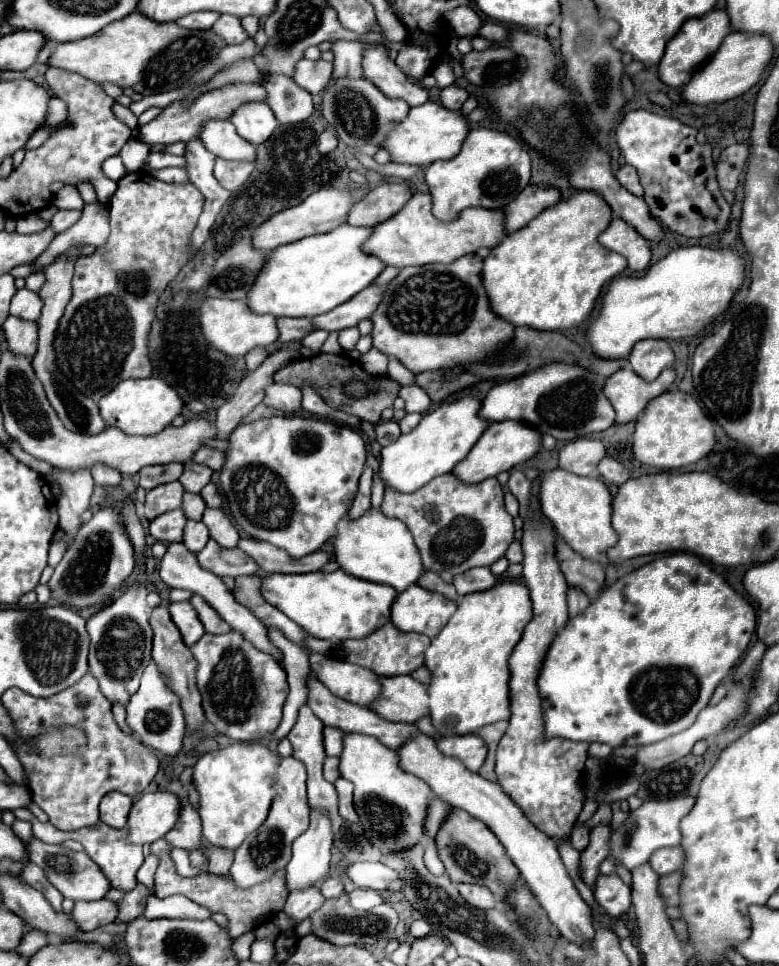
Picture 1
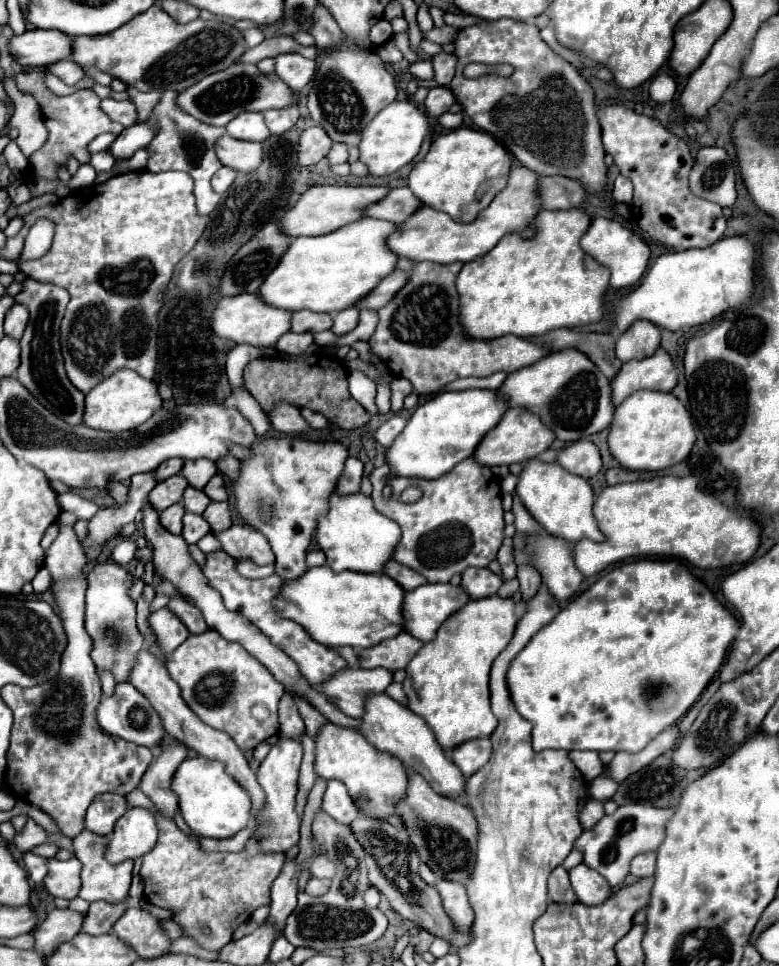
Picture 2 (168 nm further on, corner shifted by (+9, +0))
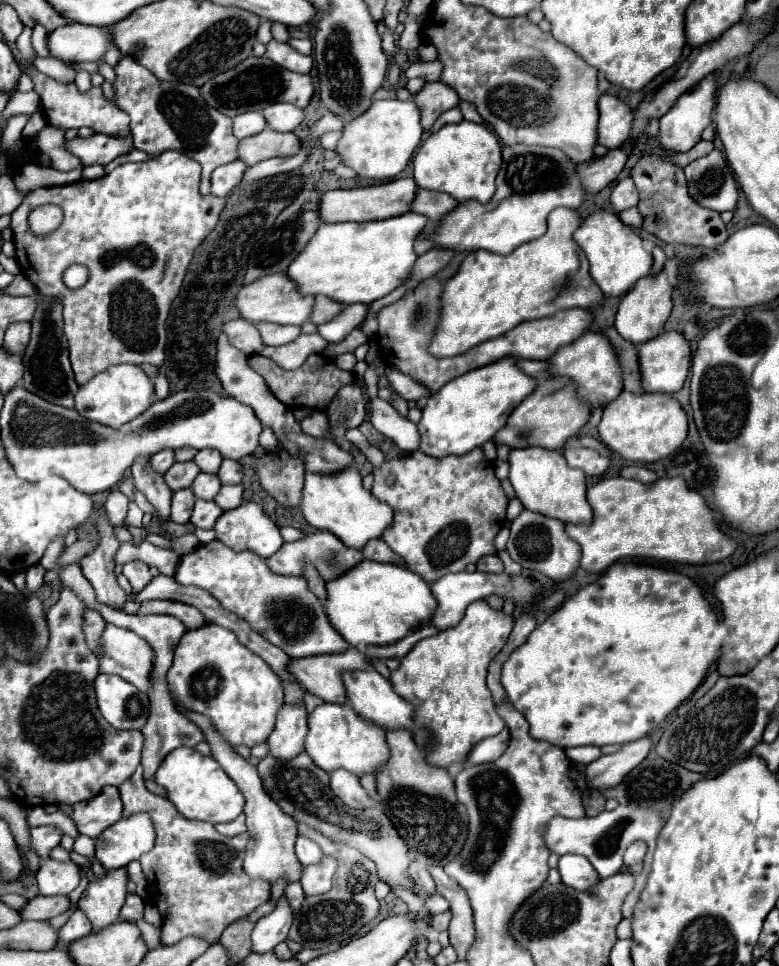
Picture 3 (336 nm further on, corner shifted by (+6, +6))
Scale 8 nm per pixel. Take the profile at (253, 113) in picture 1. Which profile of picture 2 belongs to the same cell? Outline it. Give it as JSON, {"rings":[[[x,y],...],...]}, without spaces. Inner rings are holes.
{"rings":[[[240,114],[238,118],[234,118],[234,122],[230,122],[230,126],[226,126],[226,130],[232,138],[252,142],[264,142],[270,136],[270,130],[266,130],[262,114]]]}

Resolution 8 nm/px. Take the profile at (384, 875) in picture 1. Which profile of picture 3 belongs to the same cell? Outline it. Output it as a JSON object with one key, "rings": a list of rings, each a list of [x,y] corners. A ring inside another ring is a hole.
{"rings":[[[299,836],[299,838],[297,838],[295,854],[297,854],[297,858],[299,858],[299,862],[301,862],[303,866],[319,864],[319,862],[321,862],[321,858],[325,856],[325,854],[323,854],[323,850],[321,850],[315,842],[311,842],[309,838],[303,838],[303,836]]]}

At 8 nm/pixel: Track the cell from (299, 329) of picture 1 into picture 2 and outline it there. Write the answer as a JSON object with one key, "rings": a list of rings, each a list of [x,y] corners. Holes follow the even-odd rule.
{"rings":[[[298,310],[292,316],[292,332],[322,332],[330,330],[330,314],[318,314],[312,310]]]}

